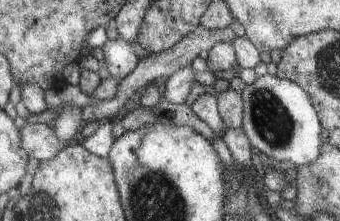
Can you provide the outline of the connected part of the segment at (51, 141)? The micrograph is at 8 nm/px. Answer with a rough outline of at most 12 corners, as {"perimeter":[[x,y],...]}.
{"perimeter":[[25,124],[22,147],[38,161],[55,158],[66,144],[46,124]]}

